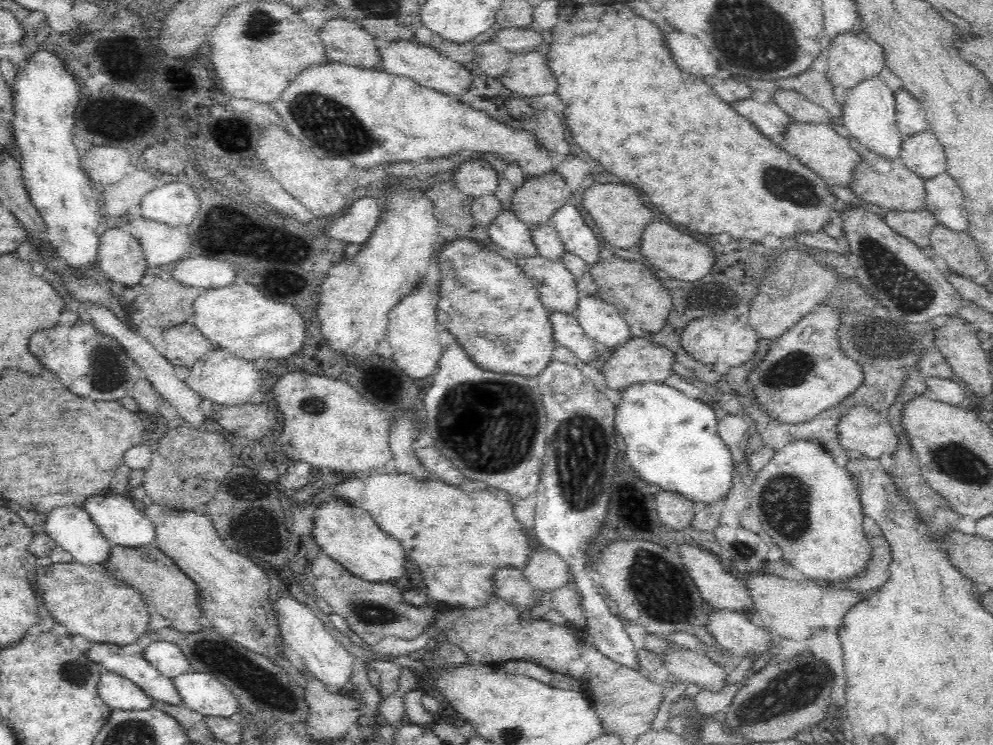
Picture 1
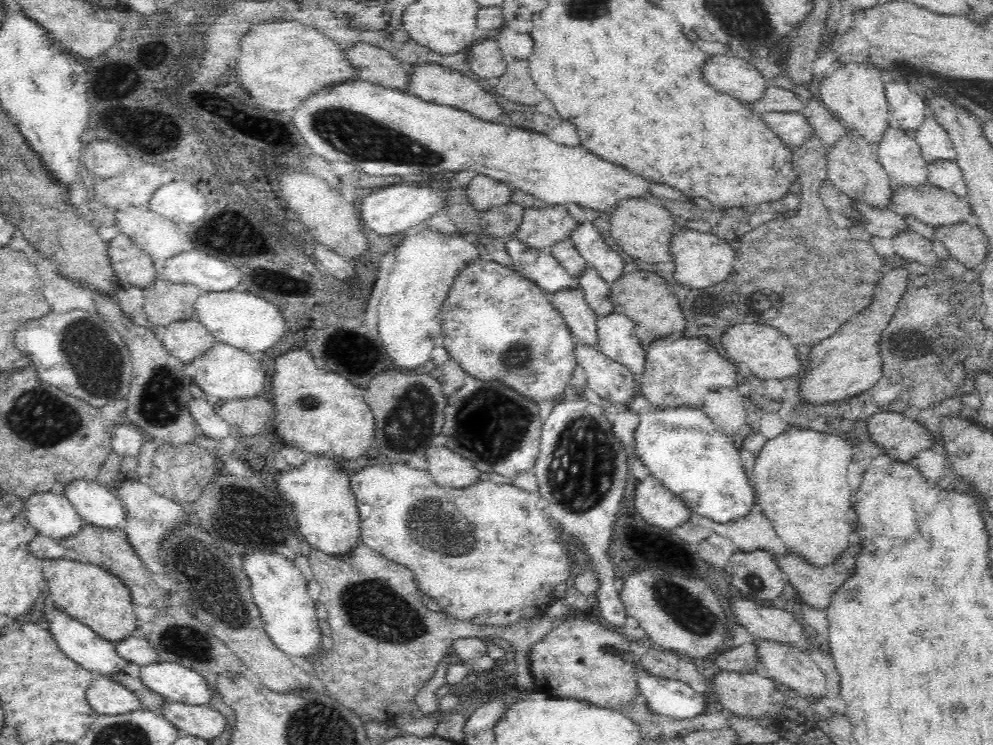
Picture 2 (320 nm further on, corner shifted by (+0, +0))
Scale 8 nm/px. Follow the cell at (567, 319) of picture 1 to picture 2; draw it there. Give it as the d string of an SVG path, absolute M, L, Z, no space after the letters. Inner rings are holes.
M575 344L575 359L587 374L587 385L595 396L606 397L616 403L627 403L638 395L634 373L626 366L610 359L597 346Z

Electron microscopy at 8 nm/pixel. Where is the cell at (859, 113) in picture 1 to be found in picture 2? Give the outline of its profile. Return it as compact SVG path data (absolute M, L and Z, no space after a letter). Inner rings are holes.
M888 124L888 128L882 134L880 144L874 152L880 164L888 173L891 187L894 185L922 185L927 182L927 166L924 157L921 155L921 148L914 138L910 138L906 131L897 128L895 124Z

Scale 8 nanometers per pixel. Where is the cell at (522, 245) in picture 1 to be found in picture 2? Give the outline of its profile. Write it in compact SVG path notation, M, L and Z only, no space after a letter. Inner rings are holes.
M517 236L506 242L505 249L511 256L513 269L549 294L564 287L579 286L578 277L570 276L551 252L530 247Z

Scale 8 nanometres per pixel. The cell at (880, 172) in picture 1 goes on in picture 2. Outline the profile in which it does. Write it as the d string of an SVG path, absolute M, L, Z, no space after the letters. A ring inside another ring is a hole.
M928 182L916 187L898 185L898 188L891 189L889 198L891 207L933 227L966 222L972 212L967 199L962 201Z

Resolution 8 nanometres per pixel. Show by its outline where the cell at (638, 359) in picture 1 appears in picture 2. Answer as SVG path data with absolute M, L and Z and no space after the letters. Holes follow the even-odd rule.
M676 335L654 339L645 350L642 382L638 384L637 390L655 408L676 405L700 407L709 390L739 384L736 365L730 363L721 350L714 351L703 337L688 339Z

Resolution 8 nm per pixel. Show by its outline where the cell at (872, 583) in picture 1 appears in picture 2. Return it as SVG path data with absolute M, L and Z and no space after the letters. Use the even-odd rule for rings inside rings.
M854 544L850 546L848 552L844 551L840 556L839 562L832 567L816 568L806 563L802 557L786 554L784 557L775 557L776 562L782 569L786 580L797 591L805 604L805 607L814 607L816 609L828 609L832 604L832 596L836 590L844 585L853 575L857 567L857 561L862 553L862 546Z

